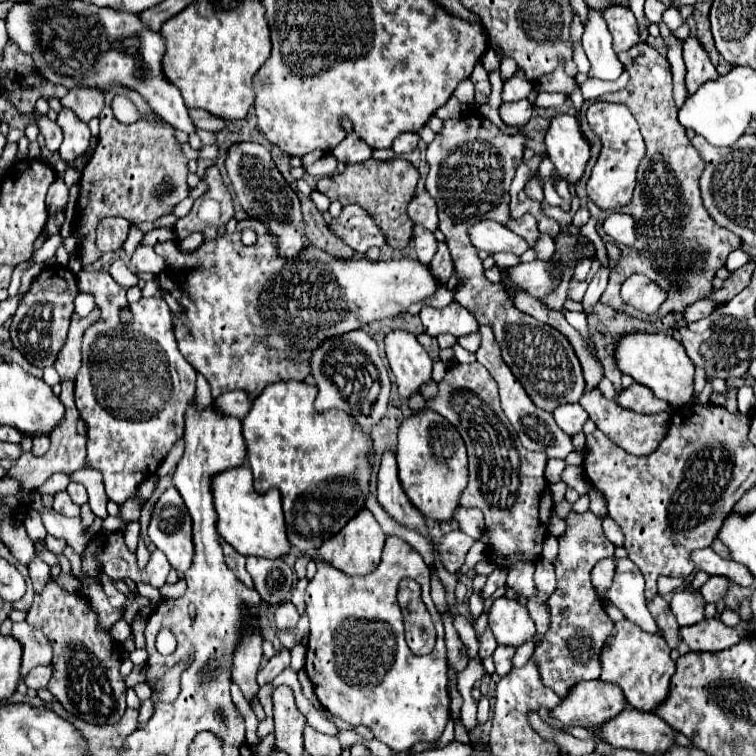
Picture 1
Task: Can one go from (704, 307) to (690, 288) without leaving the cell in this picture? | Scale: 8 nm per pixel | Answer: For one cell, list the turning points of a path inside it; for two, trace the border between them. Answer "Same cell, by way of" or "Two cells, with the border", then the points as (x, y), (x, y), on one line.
Two cells, with the border (683, 314), (684, 309), (686, 309), (688, 305), (692, 305), (692, 303), (696, 303), (696, 301), (700, 301), (700, 299), (707, 298)

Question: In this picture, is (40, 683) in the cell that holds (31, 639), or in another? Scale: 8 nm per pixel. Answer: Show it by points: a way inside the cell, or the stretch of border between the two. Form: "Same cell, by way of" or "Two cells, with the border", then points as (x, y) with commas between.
Two cells, with the border (23, 677), (28, 675), (28, 673), (30, 673), (30, 671), (34, 669), (34, 667), (37, 667), (38, 665), (52, 664)

